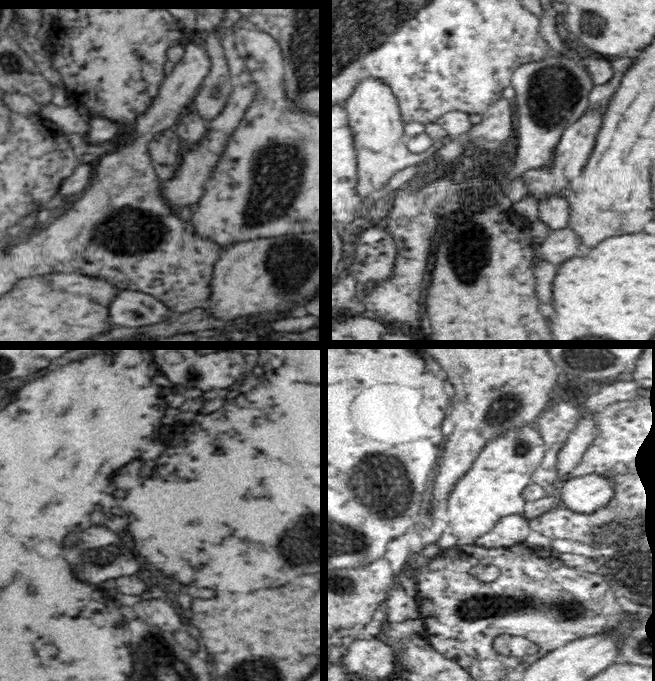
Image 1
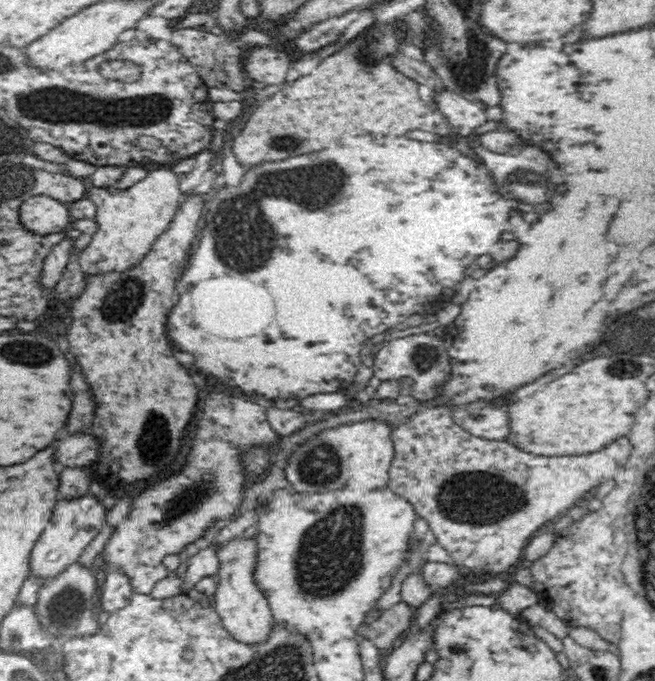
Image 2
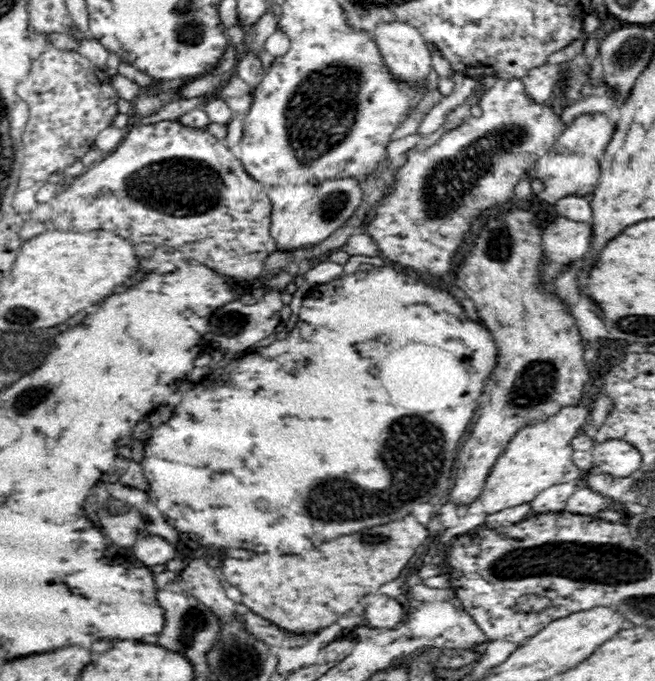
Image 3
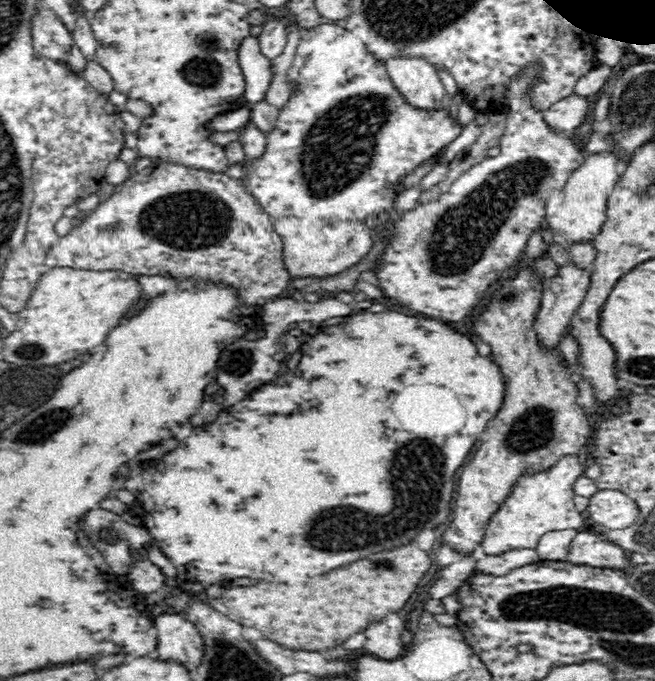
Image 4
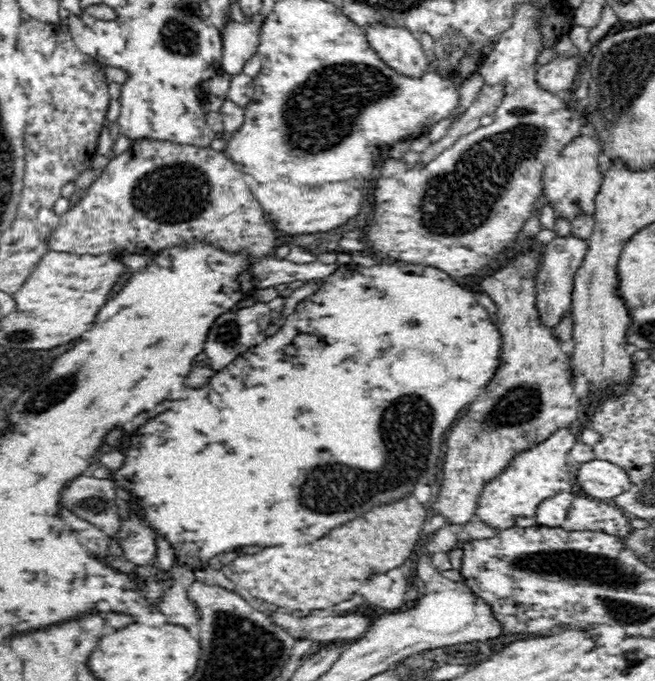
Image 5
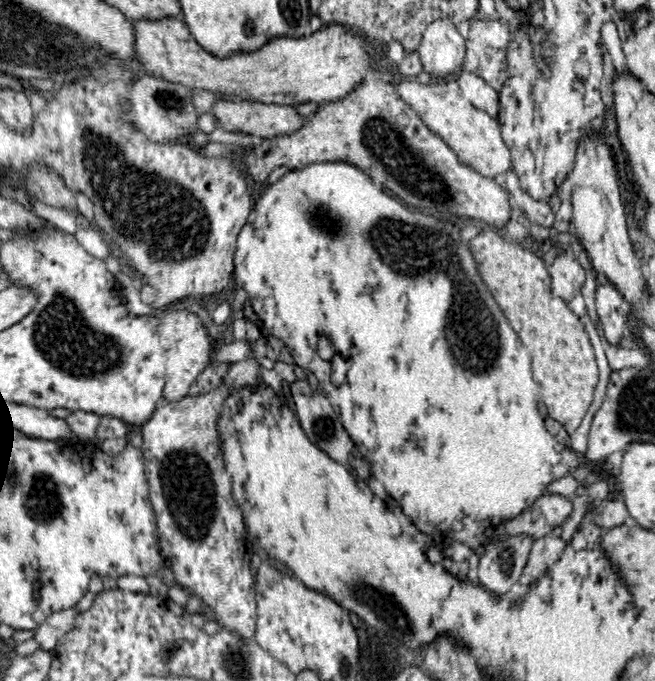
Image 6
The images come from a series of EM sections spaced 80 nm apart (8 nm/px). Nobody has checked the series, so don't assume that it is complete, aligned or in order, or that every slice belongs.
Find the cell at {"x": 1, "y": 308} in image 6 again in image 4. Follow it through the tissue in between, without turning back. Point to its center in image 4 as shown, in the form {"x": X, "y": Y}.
{"x": 419, "y": 84}

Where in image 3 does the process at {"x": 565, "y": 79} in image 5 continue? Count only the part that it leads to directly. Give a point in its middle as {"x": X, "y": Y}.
{"x": 541, "y": 84}

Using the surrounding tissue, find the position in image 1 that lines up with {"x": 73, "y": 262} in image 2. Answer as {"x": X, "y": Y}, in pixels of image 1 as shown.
{"x": 550, "y": 453}

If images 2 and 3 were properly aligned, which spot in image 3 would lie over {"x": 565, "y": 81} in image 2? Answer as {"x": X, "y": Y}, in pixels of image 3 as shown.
{"x": 97, "y": 609}

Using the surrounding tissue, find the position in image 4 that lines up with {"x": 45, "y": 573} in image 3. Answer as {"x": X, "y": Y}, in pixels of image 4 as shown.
{"x": 44, "y": 598}

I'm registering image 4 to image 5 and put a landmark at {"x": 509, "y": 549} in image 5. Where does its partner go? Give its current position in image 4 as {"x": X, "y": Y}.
{"x": 511, "y": 591}

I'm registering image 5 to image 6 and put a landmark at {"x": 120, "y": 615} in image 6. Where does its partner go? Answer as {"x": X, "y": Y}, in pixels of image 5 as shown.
{"x": 81, "y": 98}

